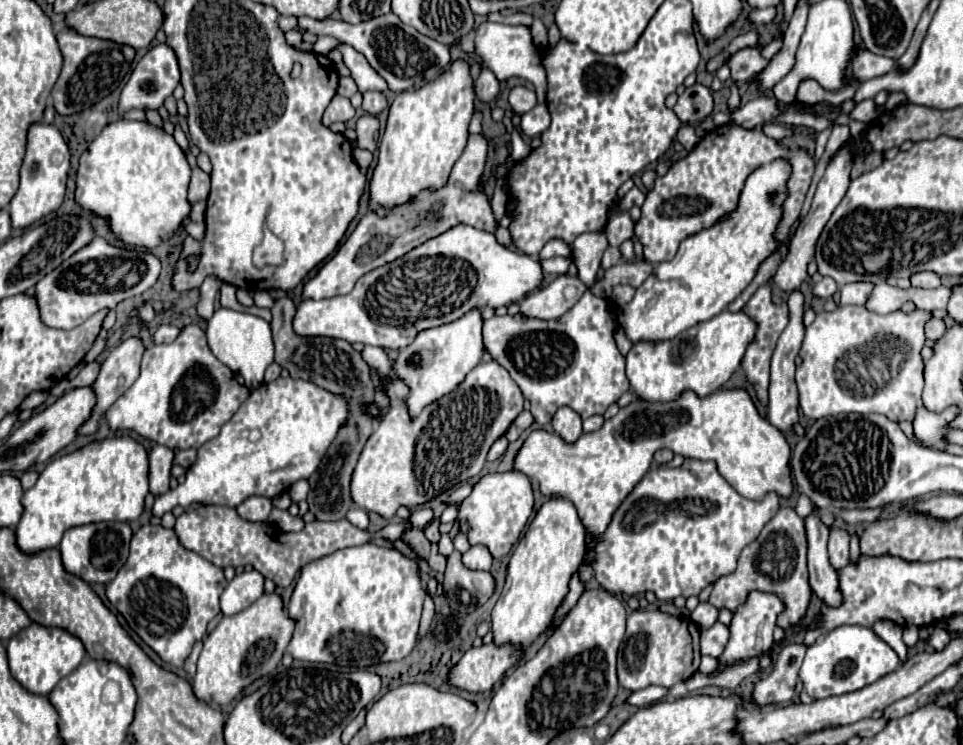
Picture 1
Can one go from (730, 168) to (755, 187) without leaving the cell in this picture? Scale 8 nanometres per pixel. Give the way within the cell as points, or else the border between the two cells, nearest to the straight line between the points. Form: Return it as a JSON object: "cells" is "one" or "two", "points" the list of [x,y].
{"cells":"two","points":[[737,208],[746,179],[758,167],[763,167],[769,163]]}

